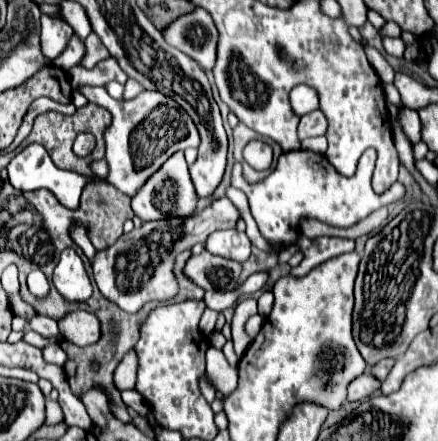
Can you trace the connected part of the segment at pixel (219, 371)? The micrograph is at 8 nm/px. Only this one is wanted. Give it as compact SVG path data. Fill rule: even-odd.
M209 347L206 351L205 360L207 379L209 379L211 387L221 395L233 393L237 387L237 369L233 369L227 363L223 351Z

